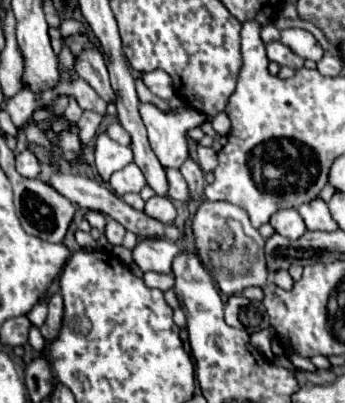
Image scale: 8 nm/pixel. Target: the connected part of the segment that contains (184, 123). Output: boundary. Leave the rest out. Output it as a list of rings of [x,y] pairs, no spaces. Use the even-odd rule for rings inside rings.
[[[140,104],[140,116],[160,164],[172,168],[180,168],[182,162],[188,160],[188,132],[206,120],[206,116],[194,108],[164,112],[154,104]]]

